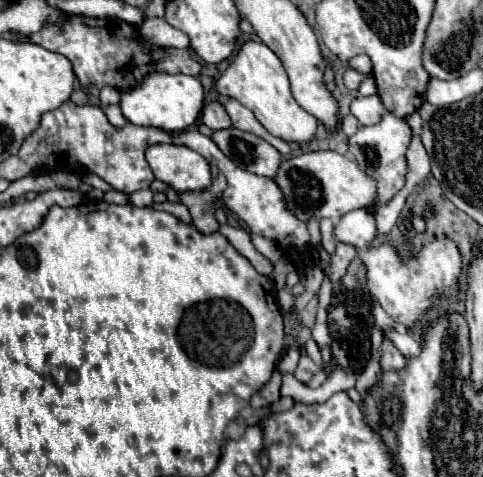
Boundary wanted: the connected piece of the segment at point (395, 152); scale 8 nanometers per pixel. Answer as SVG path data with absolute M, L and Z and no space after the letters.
M388 113L380 123L370 127L360 127L356 135L350 137L350 153L360 165L362 171L370 173L378 181L378 199L376 205L386 205L402 187L404 187L404 175L406 175L406 149L410 145L412 131L404 119L396 119L392 113Z

